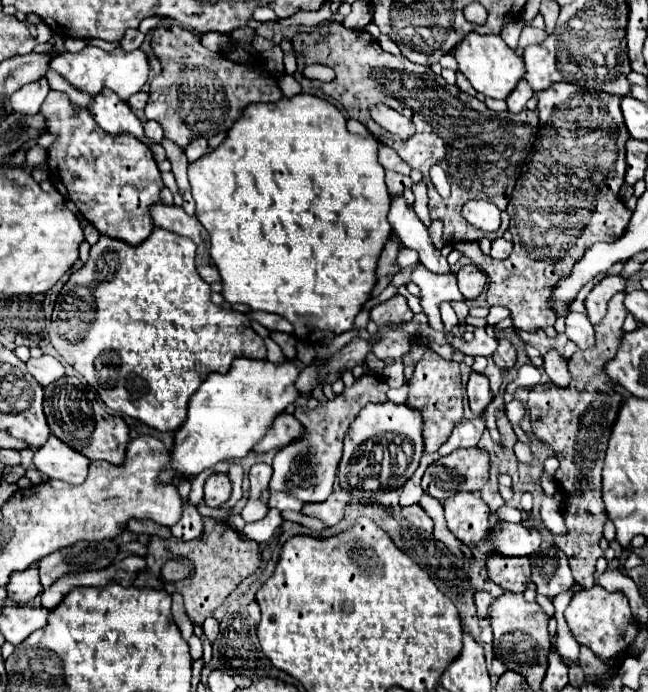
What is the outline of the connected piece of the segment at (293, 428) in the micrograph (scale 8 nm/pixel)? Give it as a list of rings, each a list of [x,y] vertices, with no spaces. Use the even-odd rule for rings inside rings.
[[[281,413],[273,427],[267,431],[267,435],[253,447],[255,453],[267,453],[271,449],[281,449],[293,439],[299,439],[303,435],[303,425],[289,413]]]

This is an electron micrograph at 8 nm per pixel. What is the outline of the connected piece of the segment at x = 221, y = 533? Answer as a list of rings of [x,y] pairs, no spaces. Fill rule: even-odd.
[[[203,517],[203,533],[193,541],[175,541],[175,547],[171,547],[169,539],[151,537],[151,541],[147,545],[145,561],[147,561],[147,571],[137,577],[135,585],[137,587],[151,587],[151,585],[159,587],[159,585],[163,585],[163,589],[169,589],[169,593],[181,593],[185,597],[187,615],[191,617],[191,621],[195,625],[201,625],[245,577],[255,573],[255,569],[259,565],[259,547],[255,541],[243,539],[225,521]],[[183,559],[193,563],[193,567],[195,567],[193,575],[185,577],[183,581],[179,581],[175,585],[165,585],[159,579],[161,565],[165,561],[183,561]]]

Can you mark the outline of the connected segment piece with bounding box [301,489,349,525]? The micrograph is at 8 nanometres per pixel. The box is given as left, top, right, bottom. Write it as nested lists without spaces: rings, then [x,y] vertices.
[[[337,489],[323,503],[305,503],[301,513],[319,519],[325,525],[335,525],[343,519],[343,509],[345,509],[347,499],[349,499],[349,493],[343,489]]]

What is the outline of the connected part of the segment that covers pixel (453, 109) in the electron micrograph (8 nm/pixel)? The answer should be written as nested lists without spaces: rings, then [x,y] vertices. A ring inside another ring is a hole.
[[[337,21],[325,23],[311,33],[297,33],[293,37],[293,47],[297,51],[295,77],[301,83],[309,83],[309,79],[303,75],[307,65],[327,65],[335,71],[335,79],[331,83],[315,81],[315,87],[335,97],[343,107],[369,109],[371,105],[387,105],[413,121],[417,129],[415,135],[409,139],[399,139],[385,135],[385,131],[379,129],[379,125],[371,119],[369,111],[347,111],[347,117],[361,121],[377,141],[393,147],[411,169],[421,171],[429,193],[429,213],[433,221],[439,219],[445,225],[445,243],[479,241],[481,237],[487,237],[485,231],[475,229],[461,217],[461,207],[469,199],[483,199],[499,205],[499,209],[505,211],[521,167],[535,143],[535,111],[491,111],[485,103],[459,91],[457,85],[445,83],[445,79],[433,73],[429,67],[409,63],[405,57],[389,55],[367,31],[347,29]],[[323,31],[329,31],[327,37],[323,37]],[[431,165],[441,165],[447,173],[451,197],[441,199],[437,195],[429,179]]]

